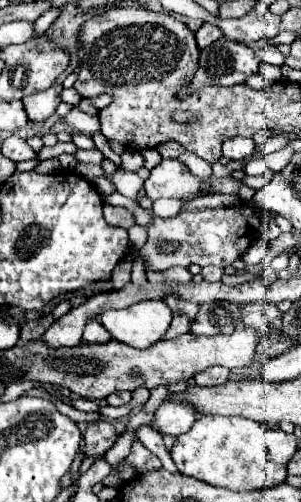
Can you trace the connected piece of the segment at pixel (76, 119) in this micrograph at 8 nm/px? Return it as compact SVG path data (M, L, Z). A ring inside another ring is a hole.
M74 107L64 119L66 119L66 123L68 123L70 129L76 129L76 131L86 133L86 135L92 135L92 133L100 131L100 121L98 121L98 117L86 115L86 113L82 113L80 109L76 109L76 107Z

